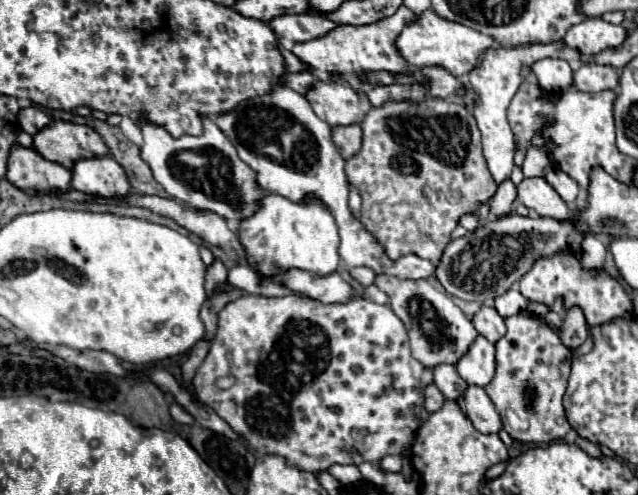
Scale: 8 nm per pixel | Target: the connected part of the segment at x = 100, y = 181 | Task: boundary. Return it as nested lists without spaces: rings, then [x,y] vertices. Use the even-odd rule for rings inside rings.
[[[111,156],[81,158],[71,166],[71,188],[85,194],[101,194],[111,198],[113,194],[127,194],[131,190],[125,170]]]

